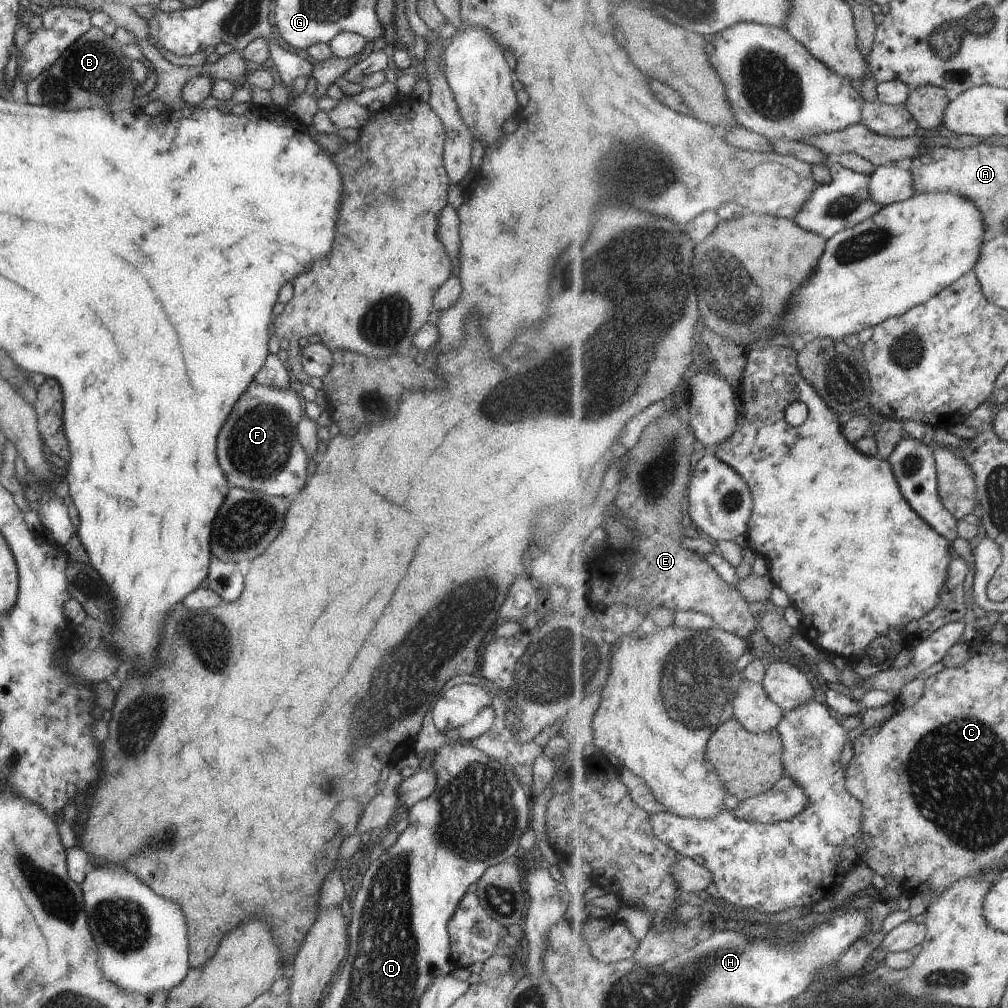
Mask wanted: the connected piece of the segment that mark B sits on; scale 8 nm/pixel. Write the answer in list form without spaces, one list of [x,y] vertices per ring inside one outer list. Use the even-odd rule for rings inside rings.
[[[90,27],[82,36],[79,36],[57,61],[45,68],[38,76],[25,83],[27,96],[25,100],[31,105],[46,105],[54,110],[78,110],[99,108],[109,113],[131,109],[134,98],[134,88],[137,85],[131,77],[129,69],[131,60],[122,56],[119,44],[111,35],[105,35],[100,29]]]

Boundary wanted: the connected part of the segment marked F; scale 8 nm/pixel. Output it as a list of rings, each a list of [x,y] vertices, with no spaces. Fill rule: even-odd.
[[[251,382],[217,434],[217,462],[227,482],[269,496],[289,496],[301,490],[308,461],[295,432],[301,412],[299,398],[291,390]]]

